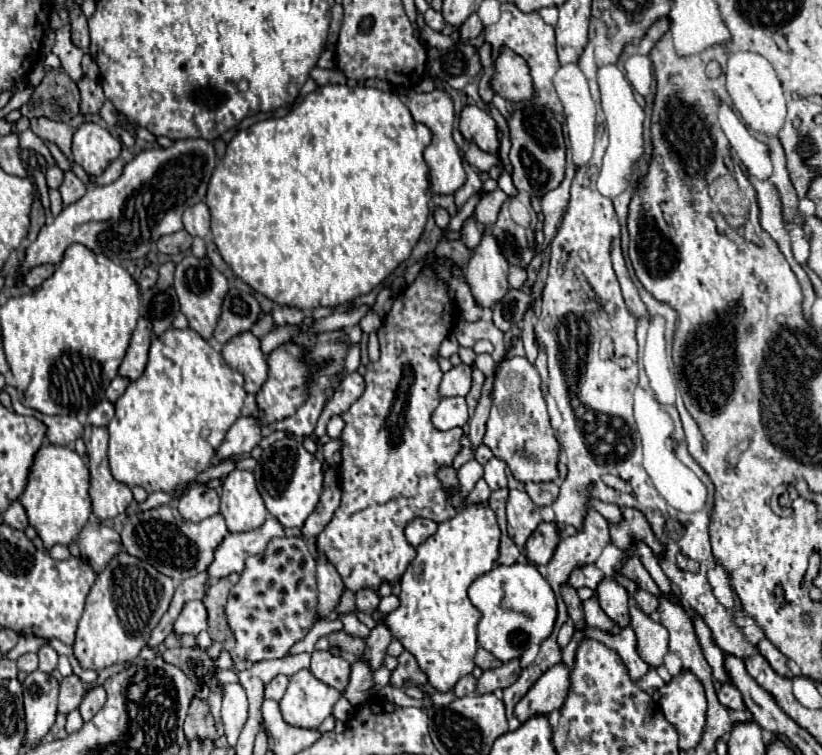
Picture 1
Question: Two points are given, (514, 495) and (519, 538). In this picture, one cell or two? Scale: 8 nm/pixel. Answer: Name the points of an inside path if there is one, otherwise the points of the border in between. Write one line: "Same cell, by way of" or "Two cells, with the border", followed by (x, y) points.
Same cell, by way of (527, 508)

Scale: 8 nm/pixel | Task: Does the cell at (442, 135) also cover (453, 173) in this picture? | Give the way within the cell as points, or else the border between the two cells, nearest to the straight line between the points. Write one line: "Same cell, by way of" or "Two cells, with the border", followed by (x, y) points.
Same cell, by way of (457, 167)

